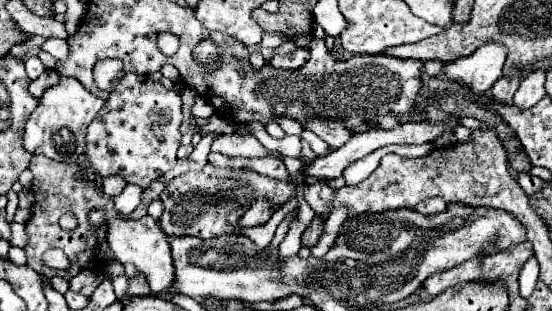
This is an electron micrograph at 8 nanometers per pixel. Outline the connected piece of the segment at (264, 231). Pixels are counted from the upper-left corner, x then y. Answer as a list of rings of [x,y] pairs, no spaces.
[[[294,195],[290,201],[286,201],[286,204],[279,210],[273,213],[269,221],[263,226],[256,227],[244,227],[242,228],[242,235],[248,236],[255,244],[258,251],[262,251],[272,241],[276,228],[284,220],[286,215],[290,211],[294,211],[298,207],[298,197]]]

